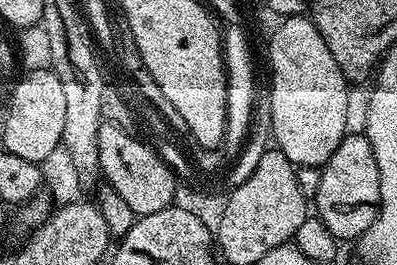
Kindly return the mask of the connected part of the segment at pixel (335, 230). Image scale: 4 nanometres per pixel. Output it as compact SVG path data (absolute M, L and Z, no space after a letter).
M363 133L346 134L345 140L331 153L321 168L319 193L315 200L315 215L327 225L338 241L360 240L362 233L377 220L381 211L381 190L379 189L379 165L371 149L369 139Z

